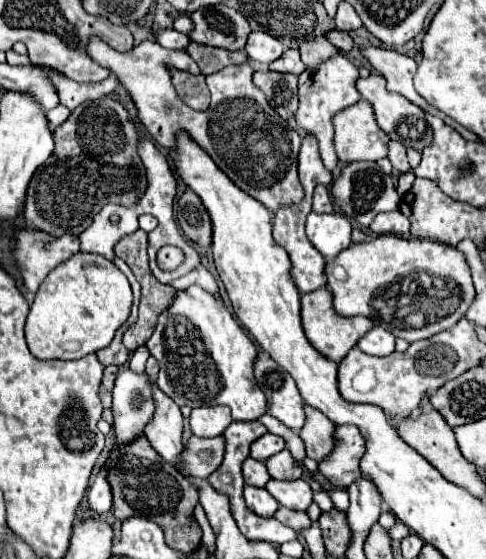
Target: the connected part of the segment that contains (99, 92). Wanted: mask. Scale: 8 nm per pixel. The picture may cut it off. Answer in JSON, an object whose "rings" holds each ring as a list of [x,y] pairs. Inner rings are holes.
{"rings":[[[53,70],[49,78],[51,78],[51,82],[53,82],[55,88],[57,88],[59,102],[61,102],[63,106],[67,106],[69,110],[77,108],[79,104],[83,104],[83,102],[87,102],[87,100],[103,98],[103,96],[111,94],[111,92],[117,88],[117,78],[115,78],[113,74],[111,74],[107,80],[93,82],[93,84],[75,82],[75,80],[67,78],[65,74],[61,74],[59,70]]]}

